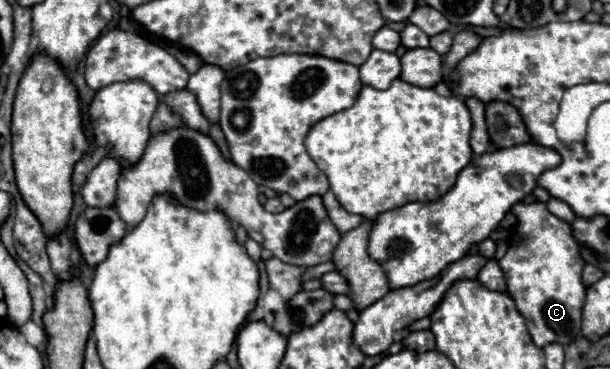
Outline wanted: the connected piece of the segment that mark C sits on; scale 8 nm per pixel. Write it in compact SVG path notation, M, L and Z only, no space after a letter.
M518 202L512 206L512 214L518 218L518 226L510 236L506 256L498 262L508 282L508 294L514 298L538 348L548 344L568 346L580 334L586 298L586 286L580 278L584 260L576 250L572 228L568 222L550 214L542 202Z

